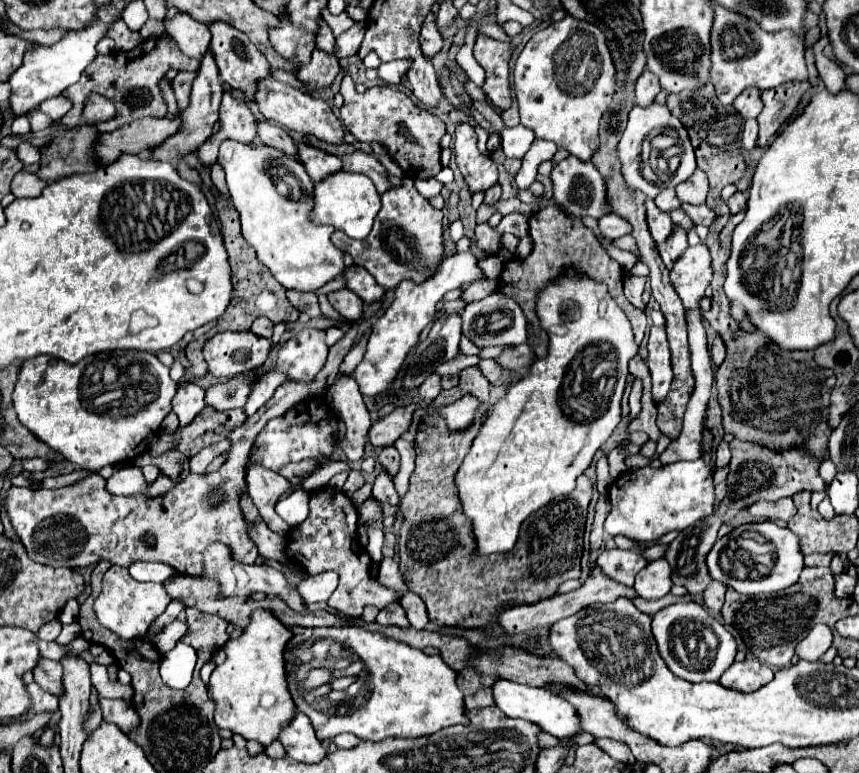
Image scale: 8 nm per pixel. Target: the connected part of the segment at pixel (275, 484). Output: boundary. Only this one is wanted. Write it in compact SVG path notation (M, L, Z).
M253 462L247 464L247 494L253 498L253 504L257 506L265 524L281 536L287 536L289 526L275 512L275 500L289 492L293 492L293 484L287 478L281 478L281 474L263 470Z

